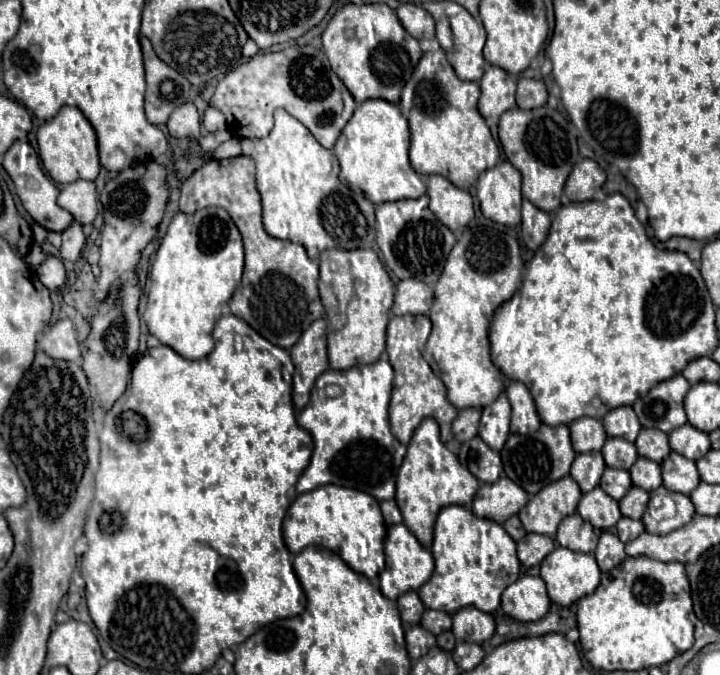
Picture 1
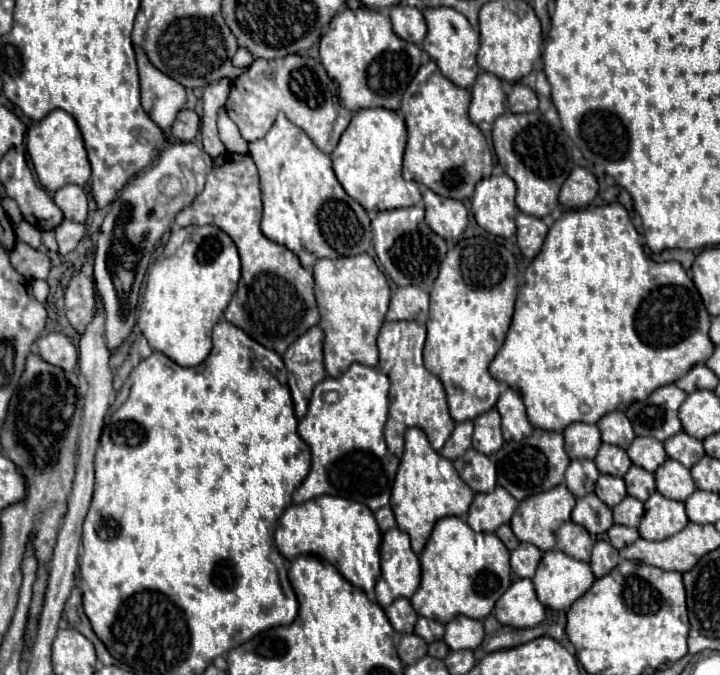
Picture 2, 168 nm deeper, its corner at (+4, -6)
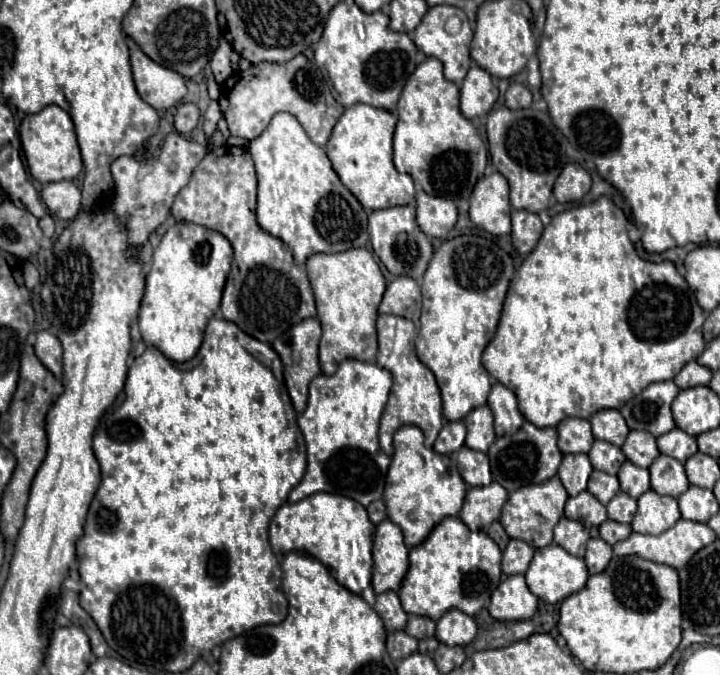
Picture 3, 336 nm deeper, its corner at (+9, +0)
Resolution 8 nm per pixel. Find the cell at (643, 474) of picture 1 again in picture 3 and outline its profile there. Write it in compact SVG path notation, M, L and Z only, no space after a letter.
M626 460L626 464L622 464L620 472L618 472L618 480L620 480L620 490L630 494L632 498L642 496L646 490L650 490L650 478L648 478L648 470L634 466L632 462Z

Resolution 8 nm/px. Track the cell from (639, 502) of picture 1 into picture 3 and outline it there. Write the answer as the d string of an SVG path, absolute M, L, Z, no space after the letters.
M626 492L616 494L608 502L608 518L616 522L630 522L636 512L636 500L632 496L626 496Z

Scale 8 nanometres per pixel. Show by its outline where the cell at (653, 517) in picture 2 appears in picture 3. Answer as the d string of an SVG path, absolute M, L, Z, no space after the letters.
M654 490L644 492L638 498L638 510L630 522L634 532L640 534L662 534L680 520L678 502L672 496L660 496Z

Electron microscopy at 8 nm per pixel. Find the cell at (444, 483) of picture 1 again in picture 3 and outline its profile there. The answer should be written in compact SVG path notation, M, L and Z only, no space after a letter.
M402 426L394 434L394 456L386 476L384 502L388 518L404 532L408 548L418 546L430 530L446 516L456 516L466 496L466 482L448 460L440 462L434 450L424 446L424 434L418 426Z

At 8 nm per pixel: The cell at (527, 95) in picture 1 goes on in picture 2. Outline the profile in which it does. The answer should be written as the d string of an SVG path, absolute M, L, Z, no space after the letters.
M515 84L509 94L509 110L515 114L537 110L537 94L525 84Z

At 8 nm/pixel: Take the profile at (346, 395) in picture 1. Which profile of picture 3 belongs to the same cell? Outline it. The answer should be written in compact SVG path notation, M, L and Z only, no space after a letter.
M344 360L336 374L320 374L310 382L306 410L298 416L298 426L308 448L308 468L298 486L292 488L288 502L298 502L316 492L348 496L362 506L382 498L390 456L378 444L378 422L386 406L392 376L374 362Z

